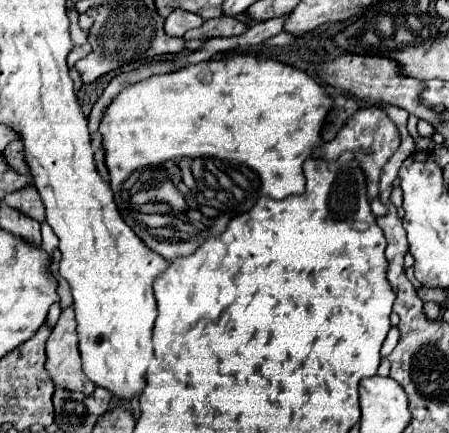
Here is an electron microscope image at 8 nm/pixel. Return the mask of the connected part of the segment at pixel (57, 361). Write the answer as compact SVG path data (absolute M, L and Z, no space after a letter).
M65 309L47 339L47 363L45 369L49 379L55 383L55 389L81 391L91 395L95 385L85 377L81 369L81 357L77 349L77 333L75 333L75 313L73 309Z

